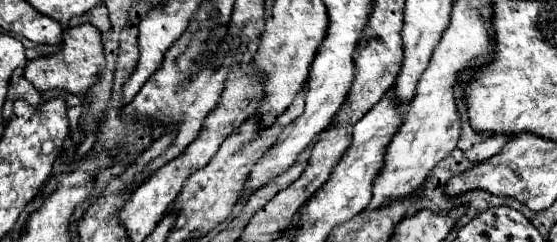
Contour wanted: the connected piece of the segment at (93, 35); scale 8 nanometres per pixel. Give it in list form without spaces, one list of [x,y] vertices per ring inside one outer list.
[[[79,25],[63,33],[63,49],[57,55],[29,61],[23,75],[41,93],[51,89],[63,89],[73,95],[83,95],[99,81],[103,69],[105,69],[105,57],[103,57],[101,33],[93,29],[93,25]]]

